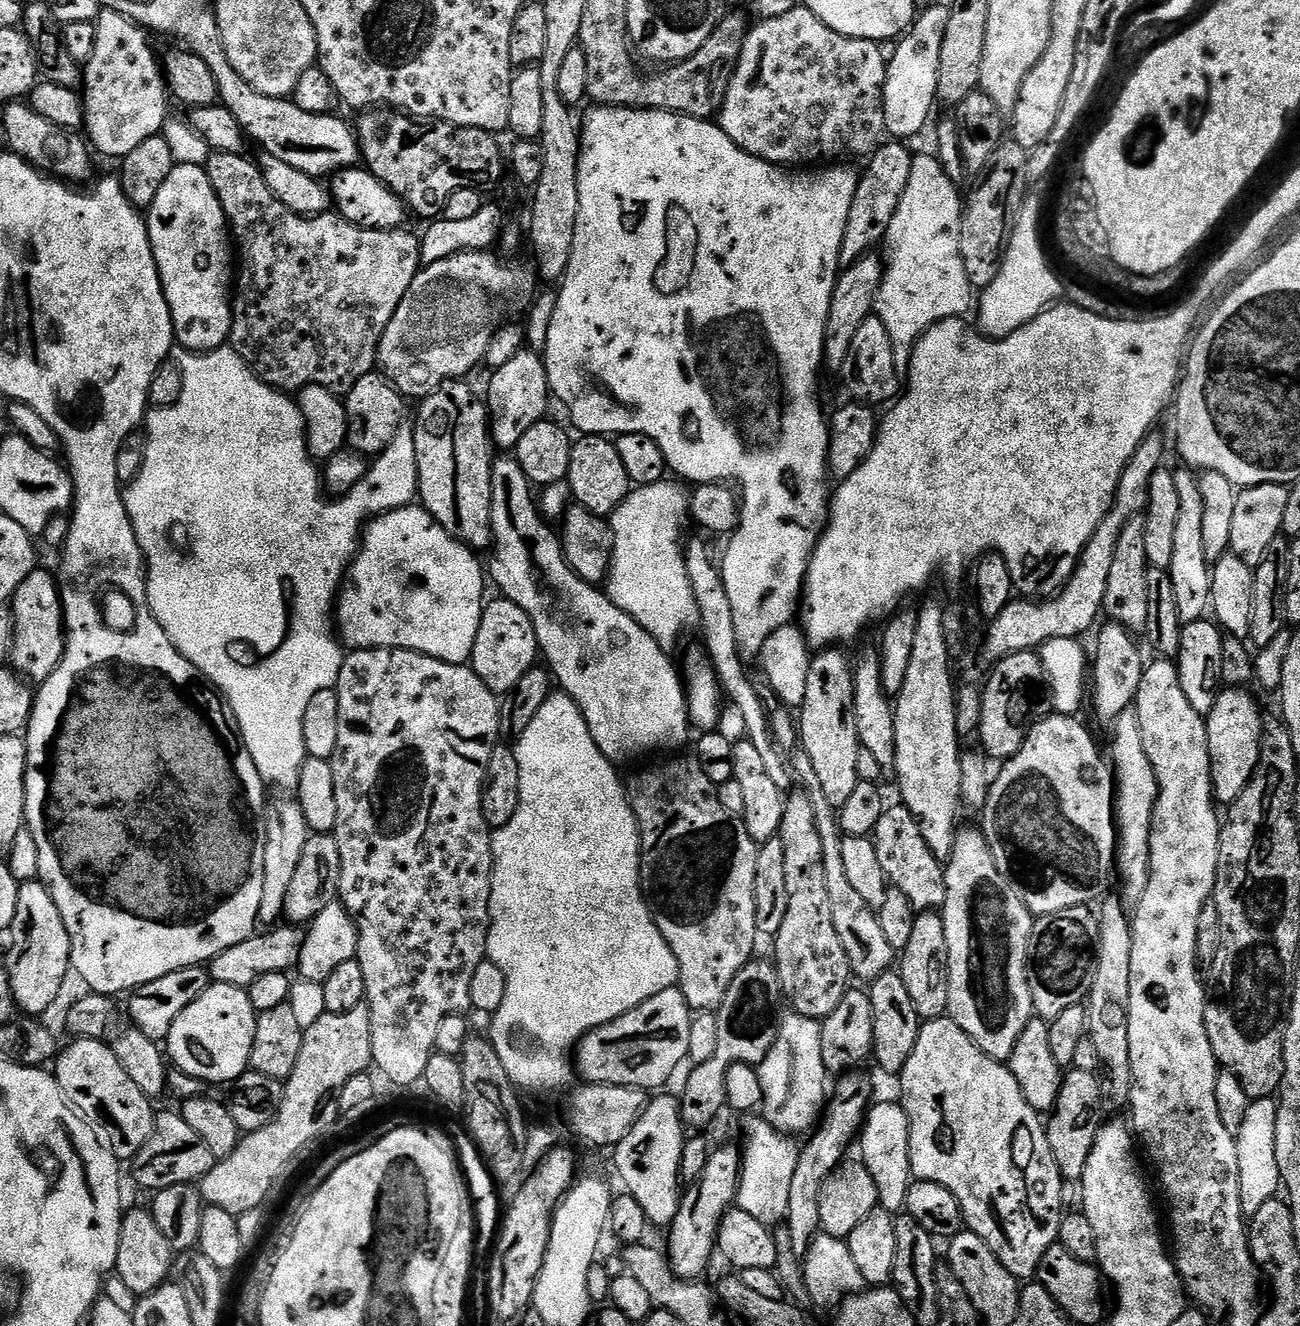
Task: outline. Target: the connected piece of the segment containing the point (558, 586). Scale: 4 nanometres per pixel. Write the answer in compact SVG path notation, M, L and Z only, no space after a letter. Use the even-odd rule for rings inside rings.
M500 454L493 459L492 462L492 481L490 482L490 498L492 499L492 544L494 547L492 552L492 568L490 564L490 576L496 579L496 584L501 588L503 595L509 600L513 600L518 606L522 606L522 610L526 610L526 614L534 622L534 630L536 637L540 643L540 652L548 661L547 667L550 669L551 675L554 677L555 683L559 685L565 696L568 696L578 707L580 712L586 718L586 726L590 730L590 734L594 738L594 742L598 746L598 750L602 750L602 754L607 760L613 762L621 762L620 760L636 760L639 756L644 756L647 752L652 752L655 748L676 748L688 736L688 728L690 729L690 721L688 718L688 698L686 695L685 685L682 683L682 676L676 673L676 668L672 665L669 653L662 647L659 642L654 639L649 632L642 626L638 626L638 622L634 622L634 618L630 618L619 608L614 606L614 602L609 600L607 595L597 585L588 584L582 578L578 578L578 574L566 562L564 557L564 545L560 543L560 537L555 531L548 529L549 521L541 514L538 509L537 499L534 497L534 485L531 480L526 478L526 474L522 470L522 466L508 454Z

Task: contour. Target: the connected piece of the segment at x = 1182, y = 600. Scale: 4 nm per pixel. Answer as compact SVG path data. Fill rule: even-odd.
M1187 467L1175 469L1178 486L1178 526L1174 530L1174 558L1170 575L1181 621L1189 624L1205 619L1212 598L1212 570L1202 546L1202 490L1199 479ZM1205 611L1205 612L1204 612Z

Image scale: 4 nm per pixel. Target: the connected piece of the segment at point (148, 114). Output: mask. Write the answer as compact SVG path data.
M101 11L96 17L96 38L94 40L94 54L90 54L87 64L82 68L82 99L84 101L84 128L86 139L97 153L104 156L122 158L135 150L146 138L163 133L164 122L169 119L168 104L170 93L168 81L164 75L158 52L152 49L148 41L149 33L132 20L122 14Z

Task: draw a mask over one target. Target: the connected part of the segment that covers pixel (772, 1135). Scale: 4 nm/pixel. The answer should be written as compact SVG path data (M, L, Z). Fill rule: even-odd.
M752 1114L747 1117L747 1120L735 1203L742 1210L746 1210L746 1214L754 1214L758 1222L776 1226L788 1215L790 1182L798 1166L801 1145L795 1144L796 1140L791 1135L777 1131L770 1122L764 1119L763 1115Z

